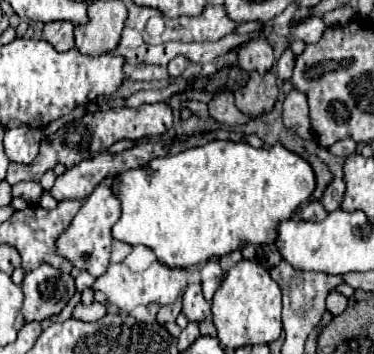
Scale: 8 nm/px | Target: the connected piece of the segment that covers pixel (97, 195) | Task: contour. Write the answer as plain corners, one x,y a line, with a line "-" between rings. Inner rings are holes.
103,181
95,193
91,193
79,213
73,217
73,221
65,227
65,231
57,237
57,255
67,259
73,267
81,271
89,271
93,277
99,277
107,271
109,265
109,253
111,253
111,227
119,219
119,199
111,193
111,181

